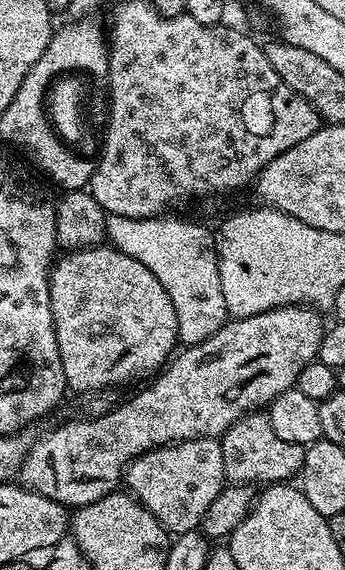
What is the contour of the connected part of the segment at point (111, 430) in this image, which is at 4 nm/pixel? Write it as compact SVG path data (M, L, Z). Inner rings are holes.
M302 305L282 306L278 310L267 310L261 314L255 314L254 316L232 318L225 326L218 328L218 332L214 332L214 336L210 336L202 344L181 349L179 353L167 363L166 368L161 369L159 373L147 383L149 386L134 395L129 402L124 403L122 406L120 406L120 404L115 405L112 409L107 410L105 414L87 416L88 418L76 418L73 422L64 422L61 426L54 427L49 434L44 434L41 438L39 435L39 437L33 441L26 460L22 460L18 475L19 485L23 486L25 490L33 490L36 494L41 494L50 500L54 500L62 507L79 508L86 504L94 504L98 500L102 500L102 496L113 493L113 491L119 487L116 486L119 482L121 485L130 463L140 454L145 454L159 446L170 446L173 442L185 442L186 440L194 440L195 438L220 438L239 418L267 407L268 403L275 400L278 396L282 396L282 392L293 389L298 380L298 376L302 376L302 368L306 368L306 364L317 361L320 345L322 344L322 336L326 329L326 322L323 322L320 317L322 317L322 314L319 309Z

